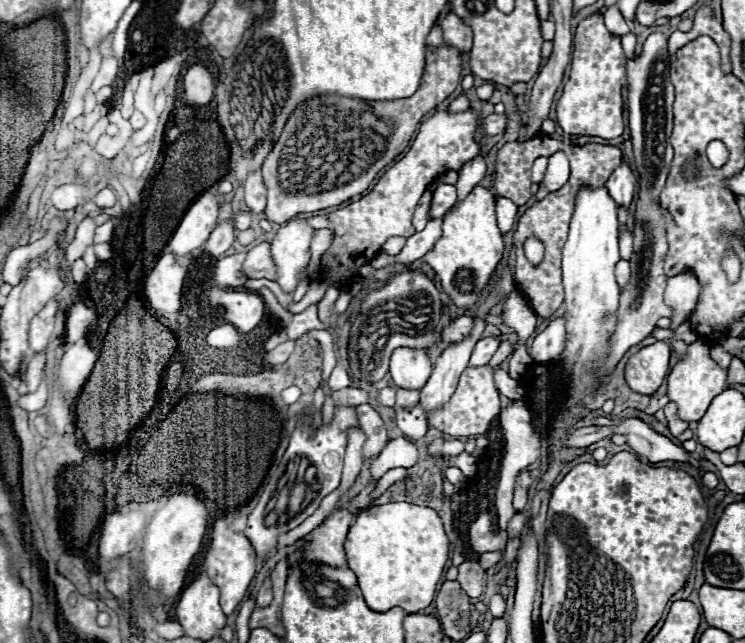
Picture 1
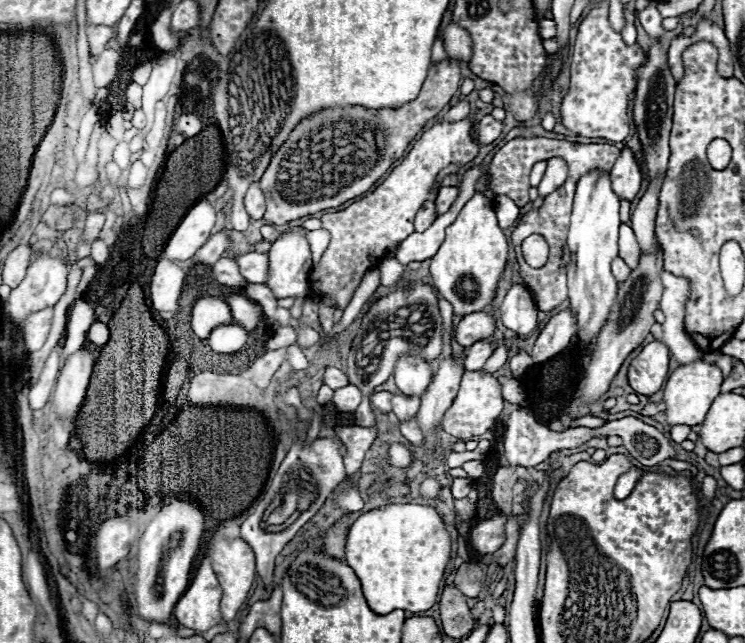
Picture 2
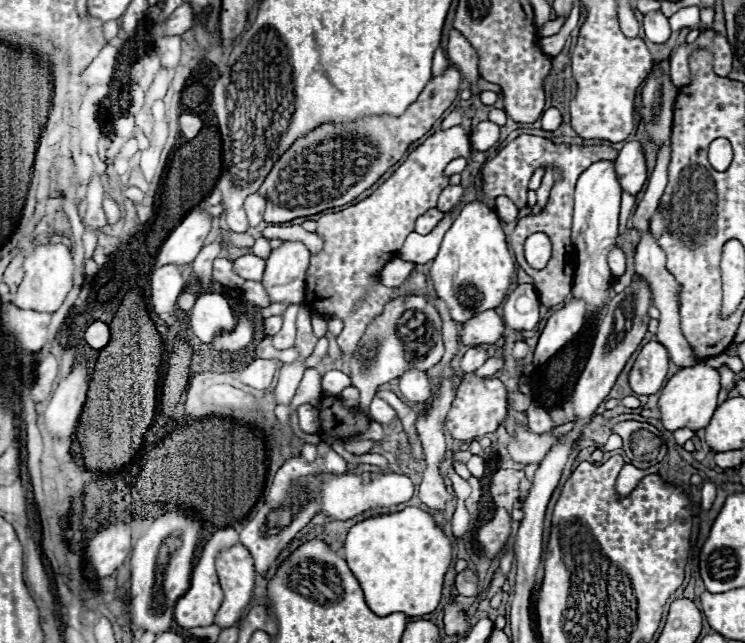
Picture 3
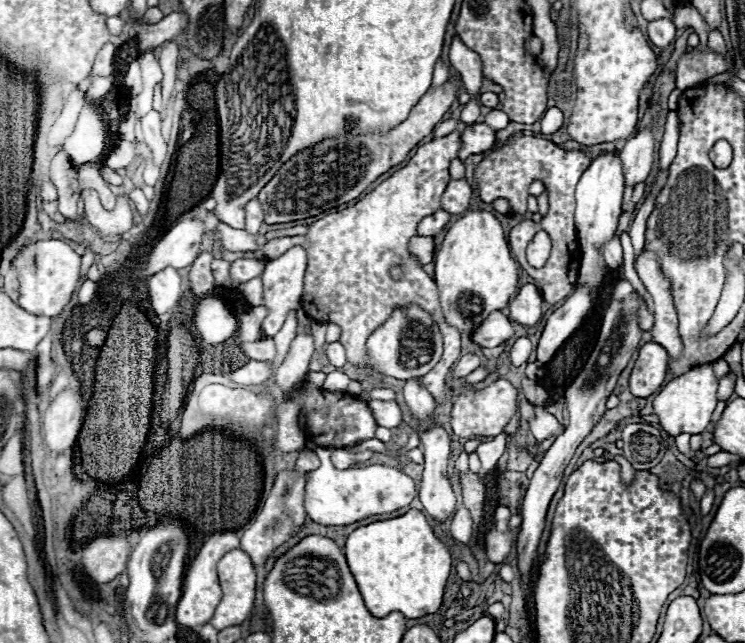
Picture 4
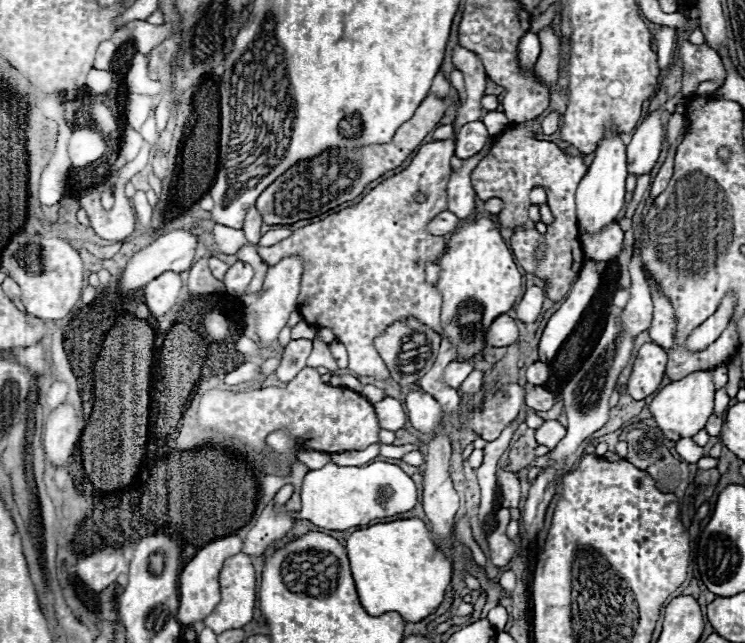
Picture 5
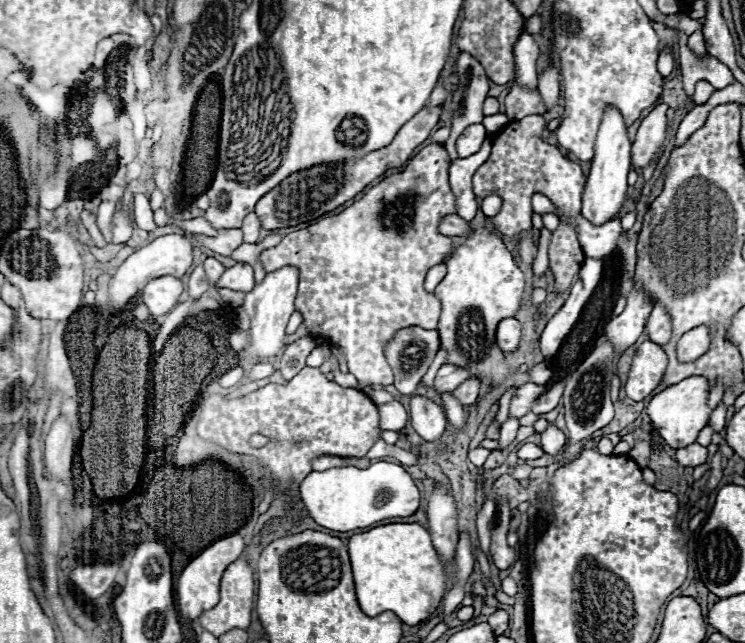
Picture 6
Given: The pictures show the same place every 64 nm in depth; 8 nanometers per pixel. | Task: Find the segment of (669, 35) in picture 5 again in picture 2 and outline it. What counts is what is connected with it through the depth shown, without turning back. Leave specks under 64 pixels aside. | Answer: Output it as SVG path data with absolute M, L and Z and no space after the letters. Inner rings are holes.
M650 6L642 12L638 12L638 18L640 18L640 24L642 28L648 32L648 36L652 40L660 40L664 36L664 28L662 28L662 14L656 10L656 6Z

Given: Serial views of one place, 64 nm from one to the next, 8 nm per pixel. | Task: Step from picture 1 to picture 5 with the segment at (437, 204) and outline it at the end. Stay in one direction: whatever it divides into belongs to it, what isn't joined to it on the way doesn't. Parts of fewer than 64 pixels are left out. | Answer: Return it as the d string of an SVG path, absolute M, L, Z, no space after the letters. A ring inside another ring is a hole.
M494 140L486 142L486 148L478 152L478 156L470 156L470 160L464 160L458 170L452 170L450 182L448 182L448 210L454 212L460 220L468 220L474 214L474 190L470 184L470 174L478 166L480 160L484 160L492 148Z

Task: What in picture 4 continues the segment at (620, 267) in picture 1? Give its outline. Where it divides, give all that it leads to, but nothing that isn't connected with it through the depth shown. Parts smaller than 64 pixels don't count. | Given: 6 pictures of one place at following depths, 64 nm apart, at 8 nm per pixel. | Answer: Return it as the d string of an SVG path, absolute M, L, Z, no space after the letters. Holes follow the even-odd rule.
M616 232L606 244L602 244L600 248L602 252L602 258L604 262L610 266L610 268L620 268L622 266L622 246L620 246L620 234Z

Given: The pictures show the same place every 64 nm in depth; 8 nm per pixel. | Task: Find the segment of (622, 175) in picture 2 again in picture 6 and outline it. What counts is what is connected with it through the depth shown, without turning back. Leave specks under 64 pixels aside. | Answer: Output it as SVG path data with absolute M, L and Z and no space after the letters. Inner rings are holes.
M656 104L650 114L642 120L636 140L632 144L632 166L634 168L644 168L654 152L660 148L664 142L664 132L666 132L666 113L670 107L668 104Z

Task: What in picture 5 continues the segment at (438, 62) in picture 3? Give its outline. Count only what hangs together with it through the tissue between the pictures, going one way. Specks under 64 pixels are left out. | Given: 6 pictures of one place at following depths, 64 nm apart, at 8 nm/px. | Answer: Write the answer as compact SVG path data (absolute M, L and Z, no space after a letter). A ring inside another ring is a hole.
M438 72L436 78L434 78L434 84L430 88L430 94L438 96L438 98L444 98L448 92L450 92L450 82L446 80L446 76L442 72Z

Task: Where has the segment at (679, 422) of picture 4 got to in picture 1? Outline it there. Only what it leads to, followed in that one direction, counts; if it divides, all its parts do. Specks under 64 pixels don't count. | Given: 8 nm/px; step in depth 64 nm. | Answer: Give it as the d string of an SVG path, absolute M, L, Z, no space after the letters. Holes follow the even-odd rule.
M694 342L690 344L688 348L688 354L684 360L680 360L672 372L668 374L666 378L666 384L668 384L668 398L670 402L676 404L678 408L678 418L680 420L686 420L686 422L698 422L704 414L706 414L706 408L710 406L710 400L714 396L718 396L722 390L724 390L724 382L726 382L726 370L722 370L712 358L710 358L710 352L708 352L708 344L704 342Z

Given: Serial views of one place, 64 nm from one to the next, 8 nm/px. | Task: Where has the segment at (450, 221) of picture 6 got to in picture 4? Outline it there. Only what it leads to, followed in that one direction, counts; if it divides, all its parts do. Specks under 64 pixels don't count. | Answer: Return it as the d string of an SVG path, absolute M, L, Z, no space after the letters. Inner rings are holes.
M438 210L436 214L426 216L426 218L418 224L418 234L420 234L420 236L436 236L436 234L440 234L440 232L446 232L450 220L452 220L452 214L450 214L450 212Z

